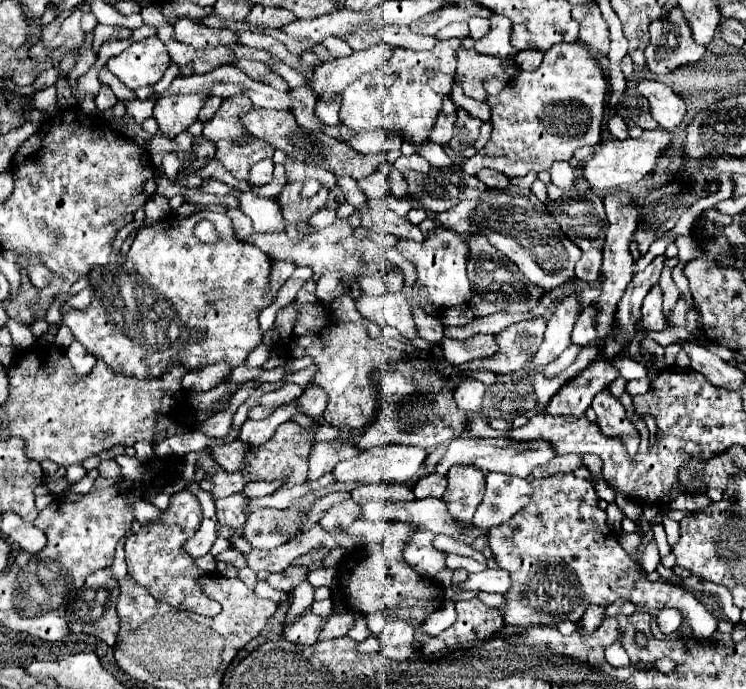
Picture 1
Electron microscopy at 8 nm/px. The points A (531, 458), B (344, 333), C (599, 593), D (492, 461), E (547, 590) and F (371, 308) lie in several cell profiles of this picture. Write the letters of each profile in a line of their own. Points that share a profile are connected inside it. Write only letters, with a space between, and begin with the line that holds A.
A D
B
C E
F

